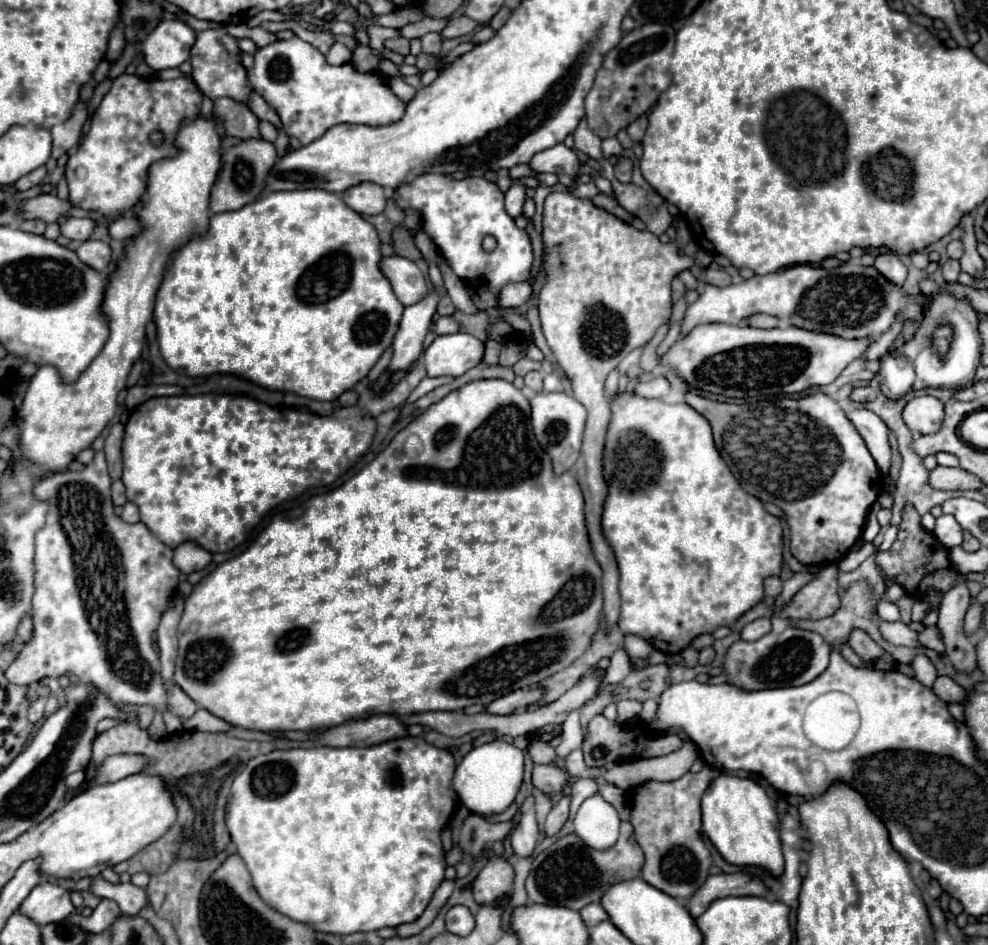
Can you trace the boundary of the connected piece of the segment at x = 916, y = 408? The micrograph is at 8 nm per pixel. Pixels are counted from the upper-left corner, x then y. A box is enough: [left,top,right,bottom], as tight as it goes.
[902,395,944,435]

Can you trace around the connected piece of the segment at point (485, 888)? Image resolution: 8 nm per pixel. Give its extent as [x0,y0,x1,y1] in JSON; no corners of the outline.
[472,855,514,905]

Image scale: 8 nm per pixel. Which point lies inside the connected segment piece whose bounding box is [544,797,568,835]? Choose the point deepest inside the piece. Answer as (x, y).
(558, 815)

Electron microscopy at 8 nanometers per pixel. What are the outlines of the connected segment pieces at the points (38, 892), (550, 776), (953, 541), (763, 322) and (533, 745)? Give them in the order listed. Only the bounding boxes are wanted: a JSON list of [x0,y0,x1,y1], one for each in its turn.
[[18,881,74,925],[532,765,568,793],[934,515,962,549],[748,313,780,329],[528,739,556,763]]

